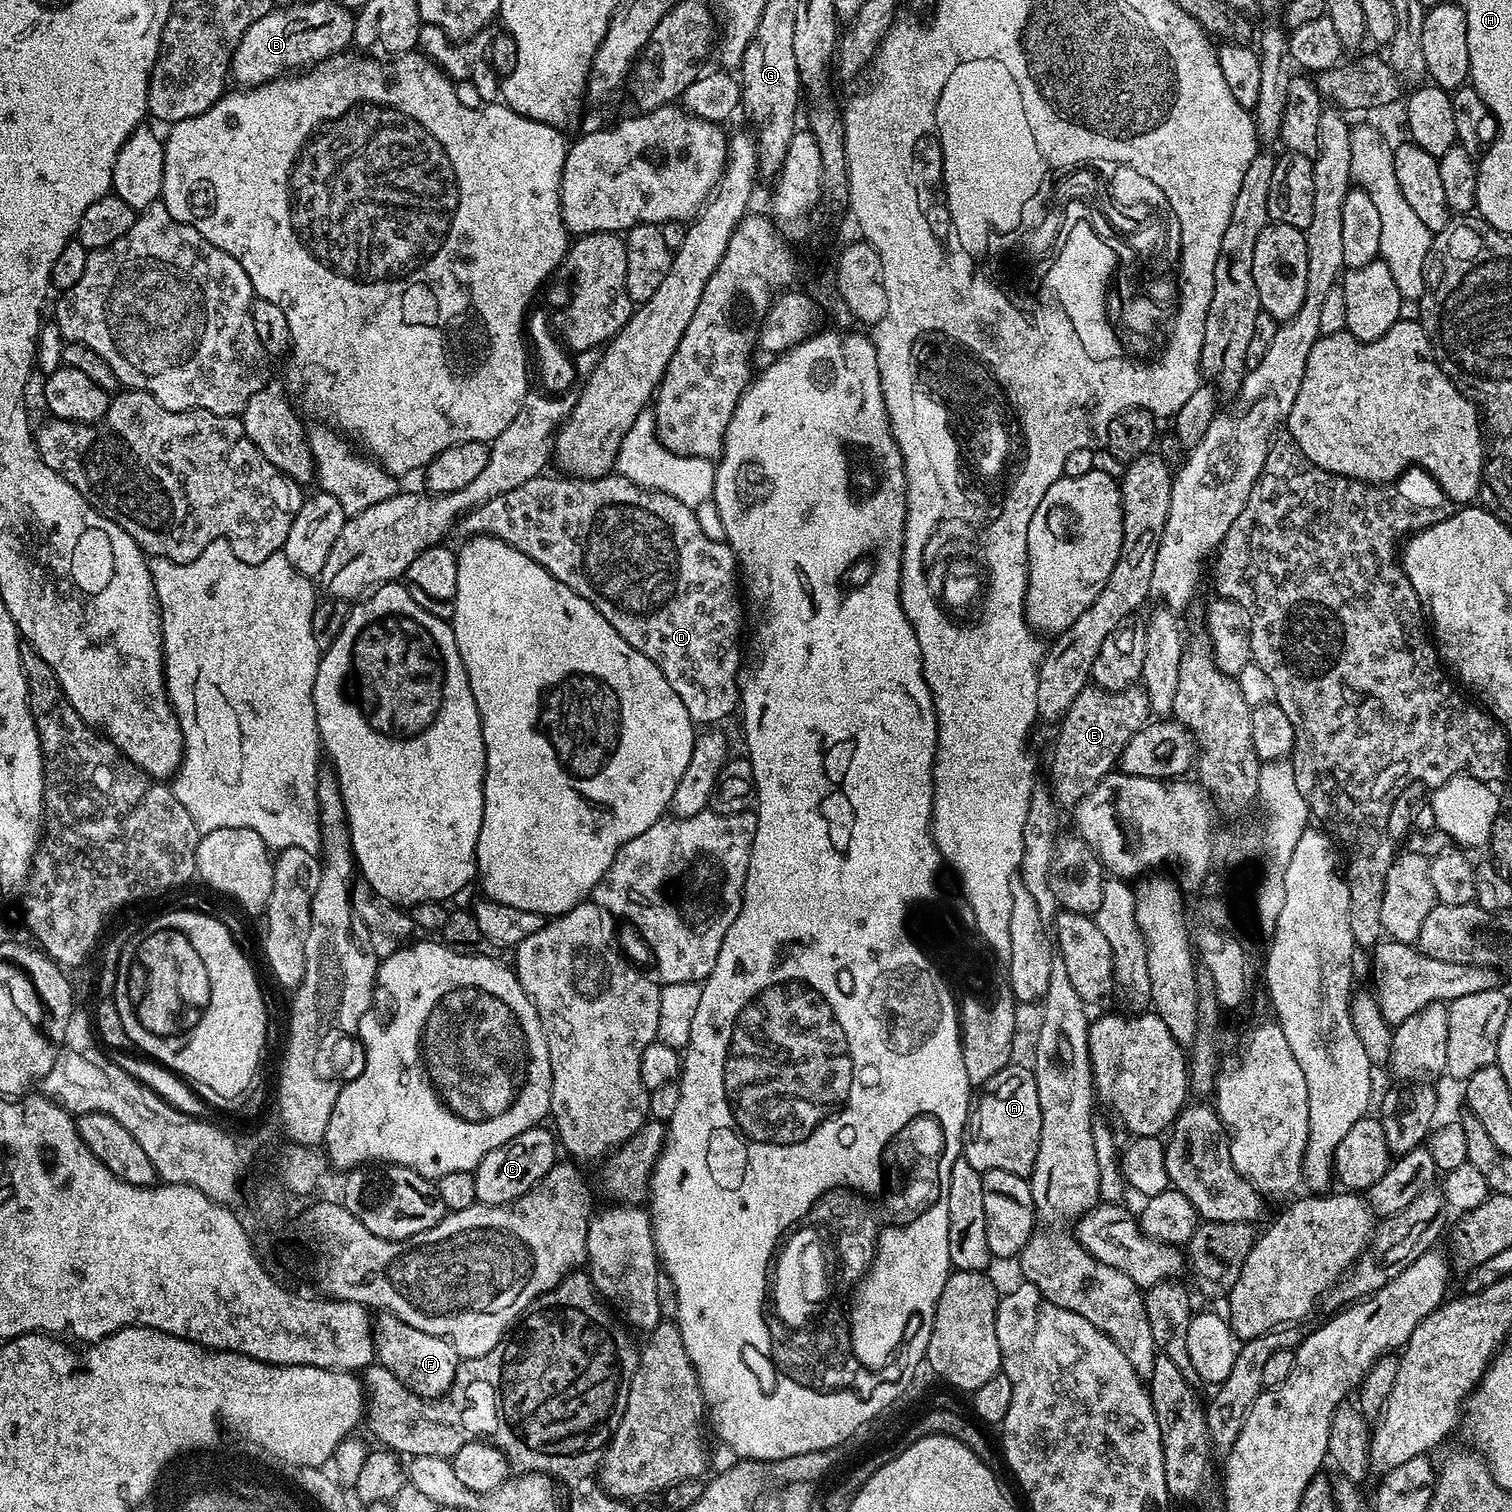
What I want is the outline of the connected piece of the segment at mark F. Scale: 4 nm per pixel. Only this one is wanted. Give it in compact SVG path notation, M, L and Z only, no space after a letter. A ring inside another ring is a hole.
M377 1311L372 1325L372 1342L375 1359L407 1381L417 1395L438 1397L450 1390L461 1357L456 1355L454 1346L450 1346L448 1340L434 1338L434 1334L426 1334L422 1330L414 1330L414 1326L402 1322L402 1318L393 1312Z

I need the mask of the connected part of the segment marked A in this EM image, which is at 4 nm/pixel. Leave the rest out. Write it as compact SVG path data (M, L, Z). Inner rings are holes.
M1019 1062L1006 1065L994 1078L982 1085L980 1101L971 1105L968 1123L962 1137L962 1158L981 1174L990 1170L1006 1170L1009 1174L1031 1177L1038 1158L1038 1142L1042 1134L1042 1110L1038 1106L1036 1074L1031 1067L1023 1068Z

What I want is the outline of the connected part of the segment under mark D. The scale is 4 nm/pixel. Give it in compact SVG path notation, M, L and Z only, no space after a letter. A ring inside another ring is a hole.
M541 474L535 476L530 482L522 482L522 486L514 490L506 490L506 494L498 494L498 498L490 498L485 504L480 504L477 508L471 508L462 517L464 524L464 536L497 536L502 542L514 546L514 550L522 550L538 566L542 566L558 582L570 586L574 594L586 598L634 650L646 654L658 670L662 670L662 678L670 682L670 687L678 698L682 698L682 706L686 706L686 714L690 714L693 725L696 726L716 726L733 711L737 711L740 702L740 666L742 663L742 640L740 644L740 631L746 628L746 608L742 603L742 592L738 587L738 565L736 556L732 552L732 547L725 541L711 541L702 534L702 529L698 526L698 519L695 518L693 509L687 508L678 498L674 498L665 492L653 492L651 488L638 486L630 478L619 474L609 474L597 476L595 480L583 478L565 478L563 475L548 476Z

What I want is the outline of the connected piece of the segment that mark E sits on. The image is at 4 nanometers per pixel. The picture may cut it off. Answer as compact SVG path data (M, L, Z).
M1095 686L1083 688L1078 694L1078 698L1074 698L1074 702L1063 720L1059 721L1060 737L1057 738L1056 745L1052 748L1050 787L1052 795L1056 797L1057 805L1074 806L1082 798L1086 798L1086 794L1090 794L1090 790L1098 787L1102 778L1117 767L1126 742L1130 742L1130 738L1134 738L1134 734L1138 734L1138 730L1142 730L1149 720L1147 694L1143 687L1133 686L1121 692L1106 692Z

